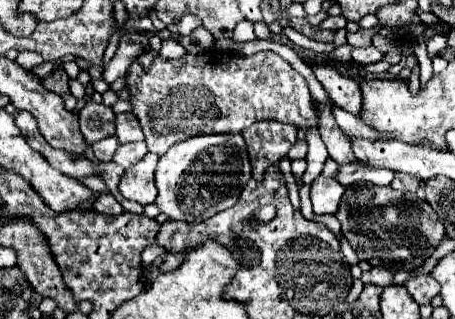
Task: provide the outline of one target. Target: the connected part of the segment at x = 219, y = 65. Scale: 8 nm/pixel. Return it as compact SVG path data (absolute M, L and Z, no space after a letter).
M203 52L203 54L185 54L179 60L159 60L153 62L149 70L143 70L135 60L127 72L127 86L131 88L133 114L139 118L145 132L145 142L149 152L163 156L173 144L201 136L201 134L223 134L223 132L241 132L255 122L275 120L291 122L301 128L317 126L319 116L311 104L311 94L305 78L295 72L283 58L273 52L257 52L253 56L227 56L225 52Z

